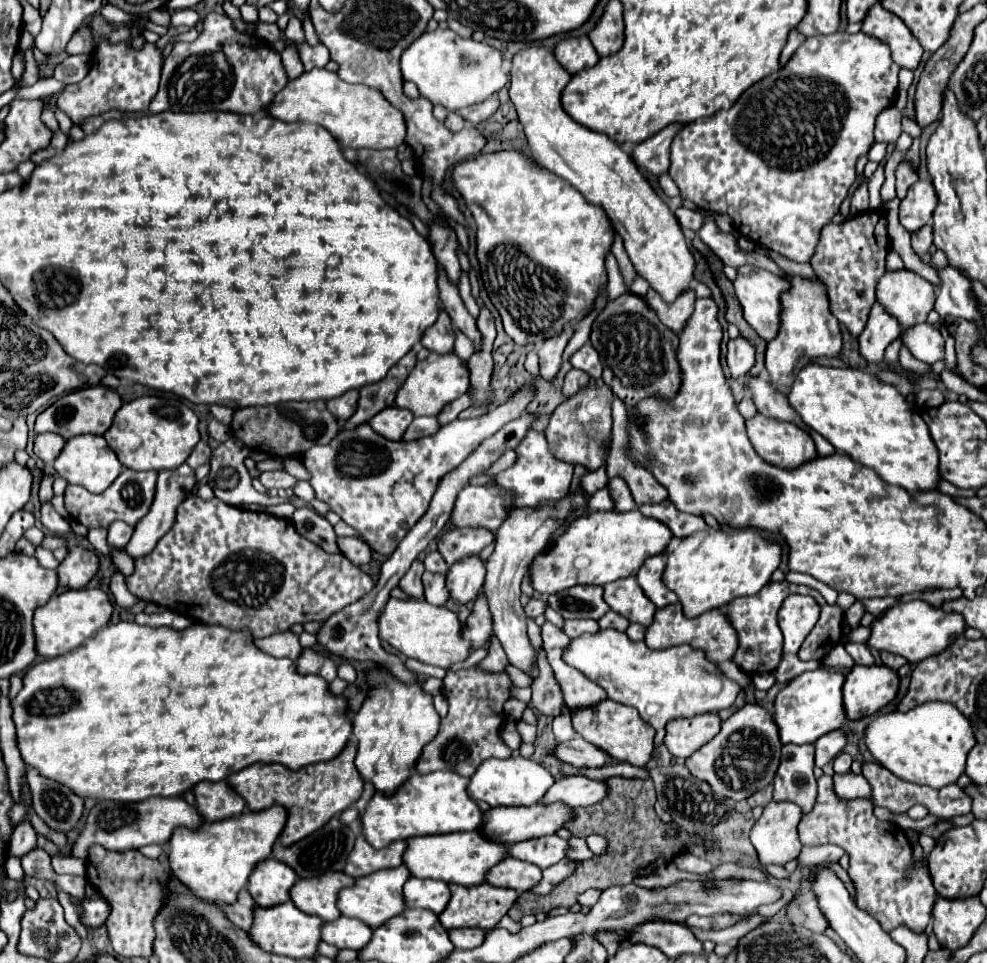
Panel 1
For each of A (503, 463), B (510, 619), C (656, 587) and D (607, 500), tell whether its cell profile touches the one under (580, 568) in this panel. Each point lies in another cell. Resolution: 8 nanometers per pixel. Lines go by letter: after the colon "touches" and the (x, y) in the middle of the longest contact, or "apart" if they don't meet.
A: apart
B: touches (533, 558)
C: touches (646, 559)
D: touches (602, 510)

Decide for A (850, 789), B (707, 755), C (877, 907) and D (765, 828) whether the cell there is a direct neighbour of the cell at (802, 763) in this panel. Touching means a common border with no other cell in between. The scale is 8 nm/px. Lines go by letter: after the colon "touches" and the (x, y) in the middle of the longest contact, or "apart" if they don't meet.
A: apart
B: touches (778, 764)
C: touches (815, 799)
D: touches (790, 802)

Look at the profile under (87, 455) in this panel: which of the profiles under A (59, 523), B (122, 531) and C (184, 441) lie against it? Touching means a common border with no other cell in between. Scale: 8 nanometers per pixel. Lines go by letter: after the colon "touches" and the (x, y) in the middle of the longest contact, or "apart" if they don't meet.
A: apart
B: apart
C: touches (112, 450)

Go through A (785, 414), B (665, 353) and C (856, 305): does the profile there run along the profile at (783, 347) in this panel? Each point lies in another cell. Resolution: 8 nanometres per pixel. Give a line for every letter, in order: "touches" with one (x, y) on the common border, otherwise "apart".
A: touches (773, 387)
B: apart
C: touches (828, 301)

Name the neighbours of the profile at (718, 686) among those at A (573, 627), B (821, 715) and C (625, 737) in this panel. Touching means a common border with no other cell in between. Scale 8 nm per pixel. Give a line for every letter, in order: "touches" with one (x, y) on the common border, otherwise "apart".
A: touches (585, 633)
B: apart
C: touches (641, 718)

